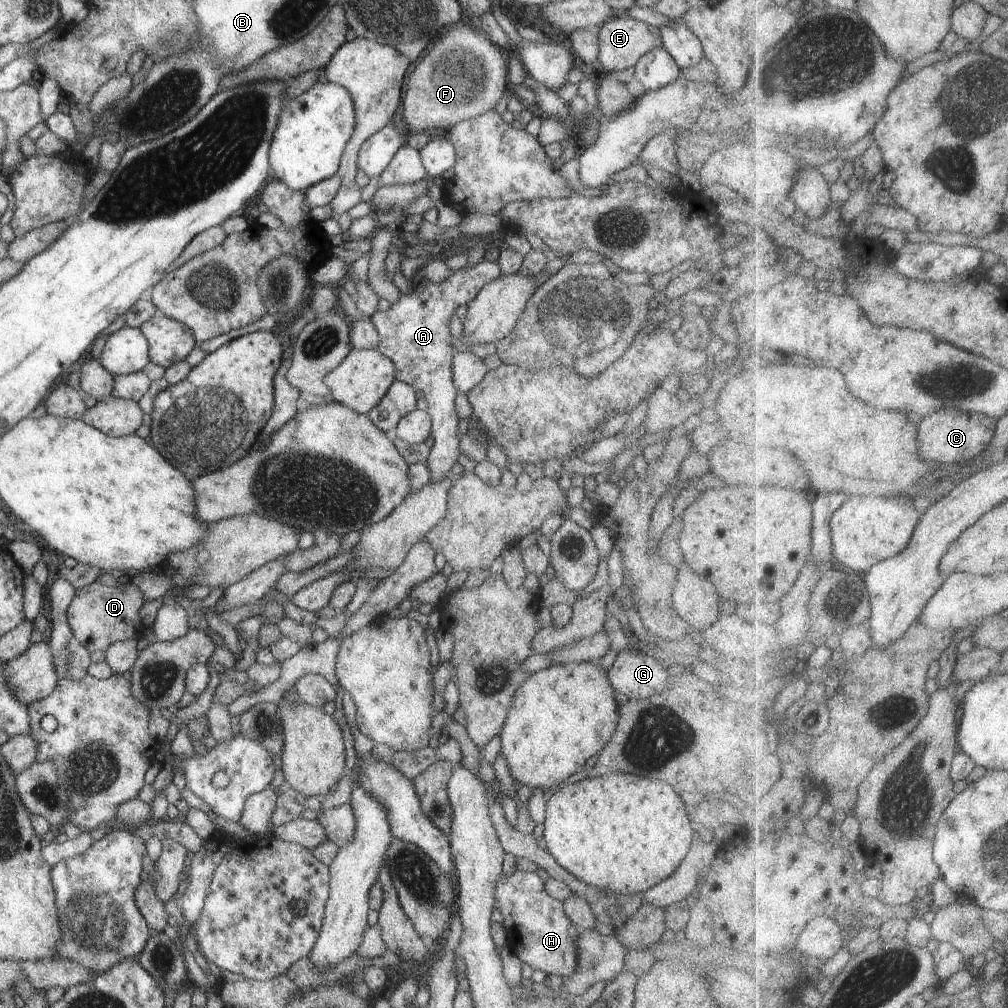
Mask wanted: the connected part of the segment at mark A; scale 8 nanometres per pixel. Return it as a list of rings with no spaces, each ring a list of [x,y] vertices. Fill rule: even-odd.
[[[482,260],[471,267],[464,266],[460,270],[452,270],[446,281],[428,282],[424,284],[424,288],[416,288],[413,292],[402,294],[400,300],[396,300],[396,304],[392,304],[388,310],[377,311],[370,317],[370,322],[380,338],[377,350],[394,362],[396,381],[405,382],[415,390],[422,390],[429,404],[427,413],[431,418],[431,449],[425,459],[430,470],[429,482],[438,482],[451,473],[452,466],[458,462],[461,455],[458,431],[463,431],[464,424],[458,418],[456,410],[458,388],[452,376],[455,351],[450,344],[450,322],[456,314],[456,308],[472,303],[480,290],[501,274],[500,264],[496,260]]]

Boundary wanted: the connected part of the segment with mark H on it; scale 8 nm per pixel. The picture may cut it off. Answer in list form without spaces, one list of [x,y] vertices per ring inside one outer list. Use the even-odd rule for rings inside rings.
[[[516,870],[511,875],[500,874],[494,888],[495,907],[504,918],[507,942],[514,954],[531,968],[547,975],[568,978],[577,969],[577,940],[580,929],[564,912],[563,902],[545,891],[545,882],[533,872]]]

